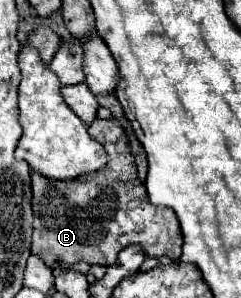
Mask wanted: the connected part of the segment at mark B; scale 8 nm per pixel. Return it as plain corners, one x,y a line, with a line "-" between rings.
95,119
89,133
107,151
107,165
103,169
67,181
49,179
31,171
35,215
31,253
41,257
45,265
55,271
69,269
79,261
109,267
117,261
119,251
129,245
141,245
149,257
165,255
177,261
183,243
177,217
173,211
149,203
145,185
137,179
135,161
123,127
115,119

